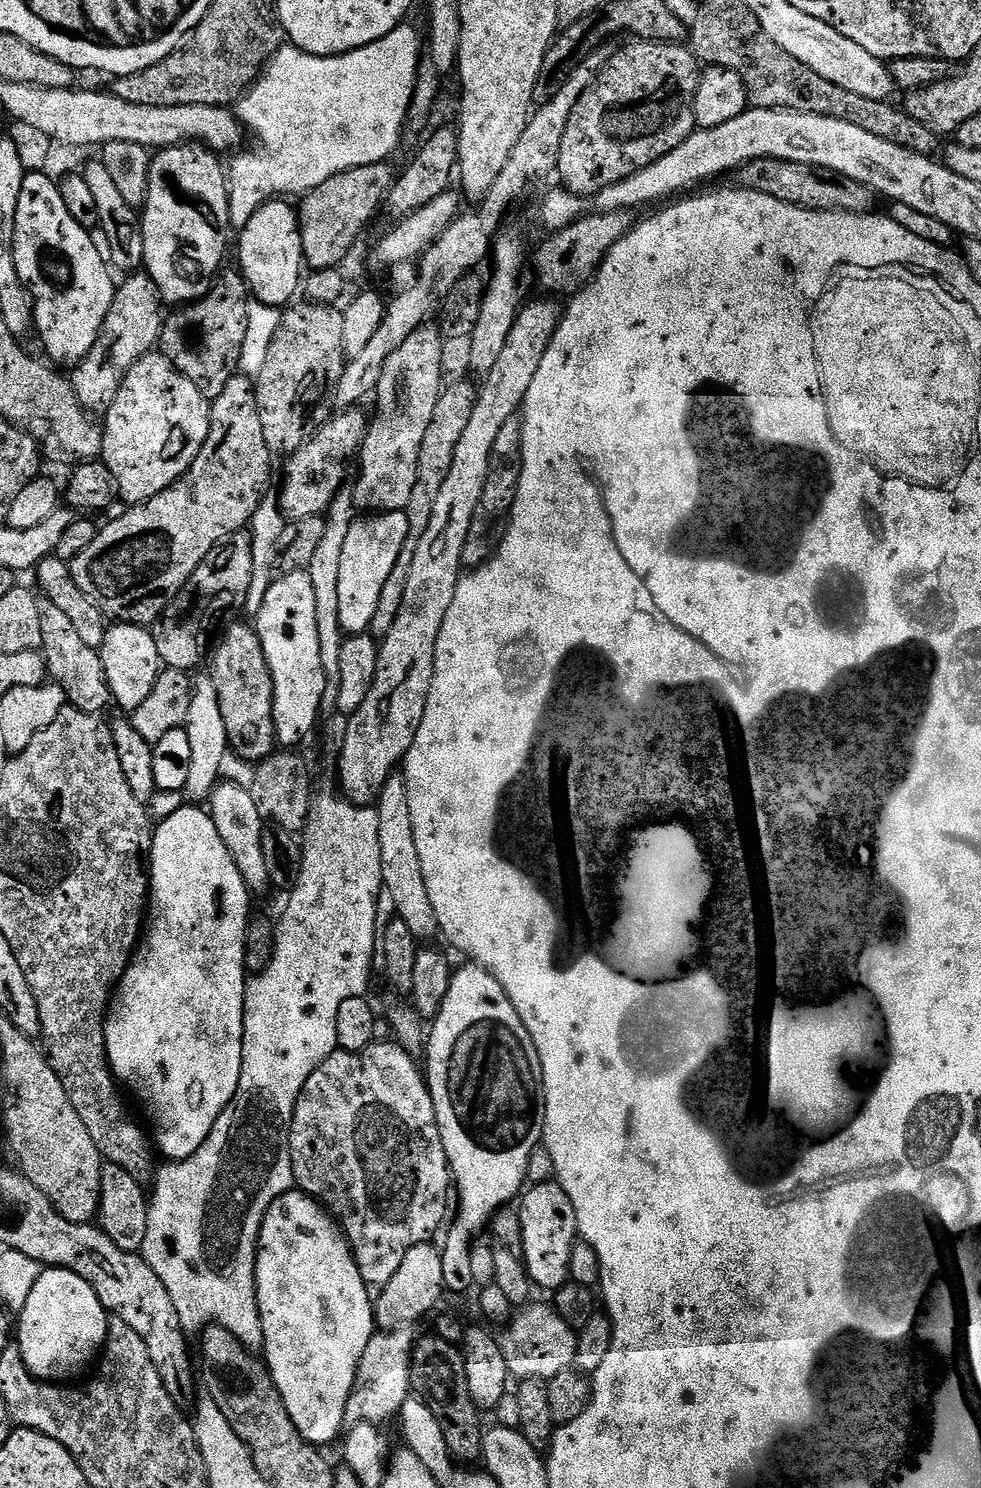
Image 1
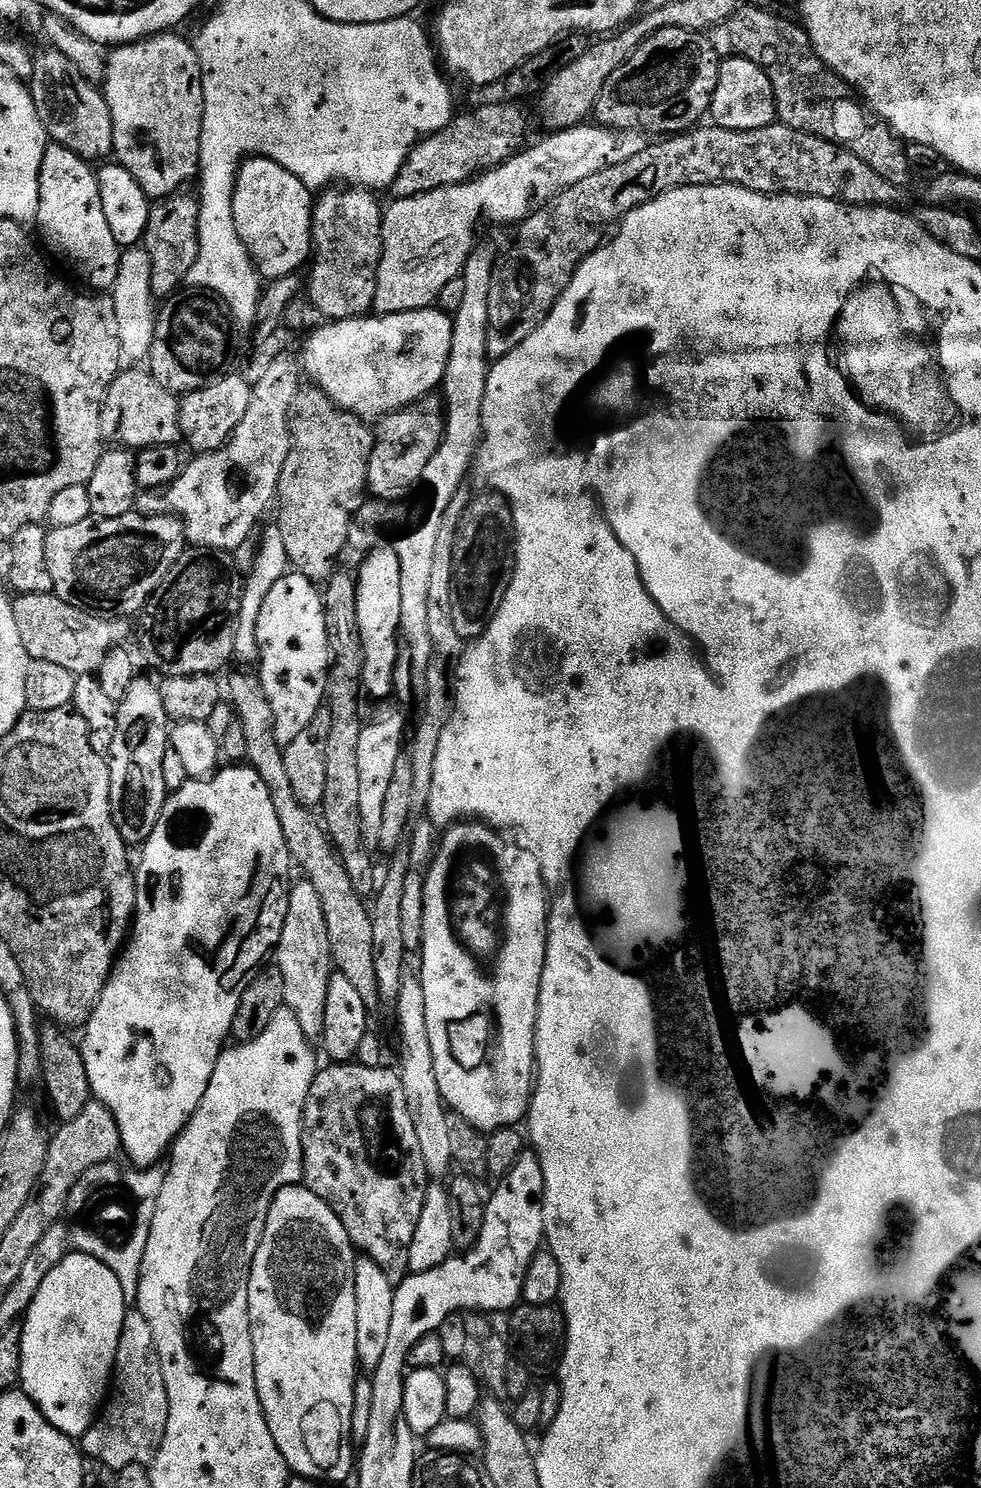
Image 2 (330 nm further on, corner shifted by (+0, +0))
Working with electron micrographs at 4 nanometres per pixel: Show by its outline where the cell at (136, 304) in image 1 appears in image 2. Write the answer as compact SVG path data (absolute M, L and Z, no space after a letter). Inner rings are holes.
M181 190L174 196L165 196L163 200L155 201L148 210L148 225L144 231L142 247L146 254L150 254L152 294L157 298L173 295L187 281L188 271L196 261L200 201L195 195L187 196L186 193L187 191Z

